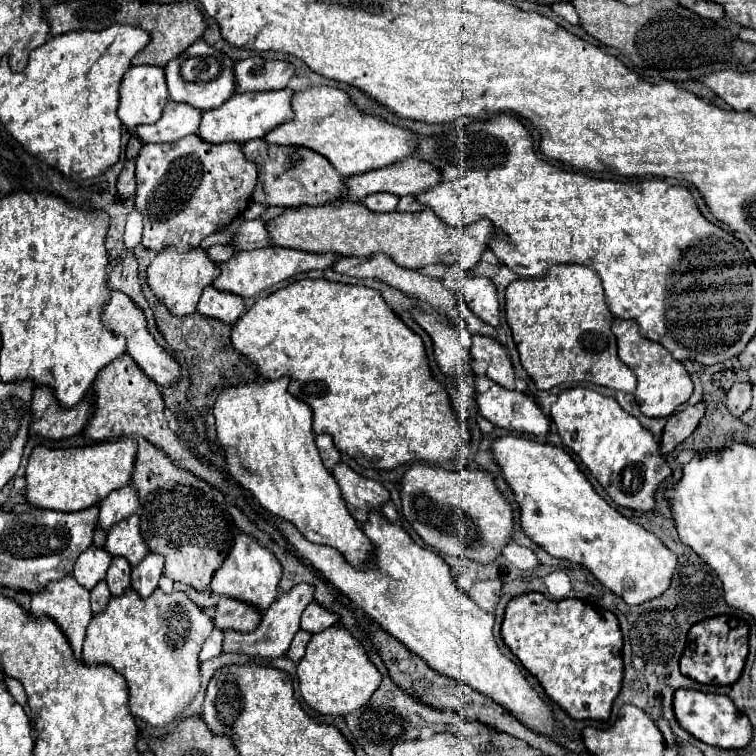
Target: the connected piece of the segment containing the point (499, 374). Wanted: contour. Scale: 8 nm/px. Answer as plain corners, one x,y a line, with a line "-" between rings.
474,335
472,337
472,359
486,363
486,375
506,389
516,389
514,369
508,351
496,339

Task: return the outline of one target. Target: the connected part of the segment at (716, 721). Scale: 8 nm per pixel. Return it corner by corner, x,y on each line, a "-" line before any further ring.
678,689
676,697
672,699
672,707
676,719
680,721
682,729
688,729
696,739
706,745
724,747
724,749
742,749
752,739
752,725
748,717
736,709
730,697
718,693
702,693
696,689

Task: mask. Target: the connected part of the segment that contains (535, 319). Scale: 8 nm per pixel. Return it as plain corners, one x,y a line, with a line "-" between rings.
554,265
542,277
516,279
506,287
506,321
512,329
512,339
518,347
520,361
538,389
552,389
560,383
596,383
616,391
632,393
636,375
618,359
616,337
610,331
614,315
604,301
604,289
598,273
586,265

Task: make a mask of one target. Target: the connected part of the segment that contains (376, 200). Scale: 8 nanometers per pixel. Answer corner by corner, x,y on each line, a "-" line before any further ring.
374,193
362,199
362,203
370,209
370,211
396,211
398,205
398,197
392,193

